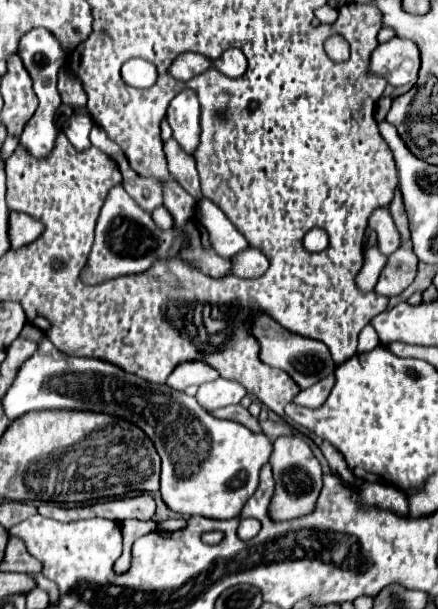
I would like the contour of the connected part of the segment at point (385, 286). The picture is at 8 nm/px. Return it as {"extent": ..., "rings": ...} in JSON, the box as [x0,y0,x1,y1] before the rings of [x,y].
{"extent":[375,194,417,296],"rings":[[[395,194],[391,206],[391,216],[395,220],[395,226],[401,234],[401,248],[395,250],[381,276],[379,282],[375,286],[375,292],[381,296],[399,296],[415,278],[417,272],[417,256],[413,254],[413,246],[411,246],[411,236],[409,236],[409,228],[407,228],[407,218],[405,218],[405,210],[403,210],[403,202],[401,202],[401,194]]]}

